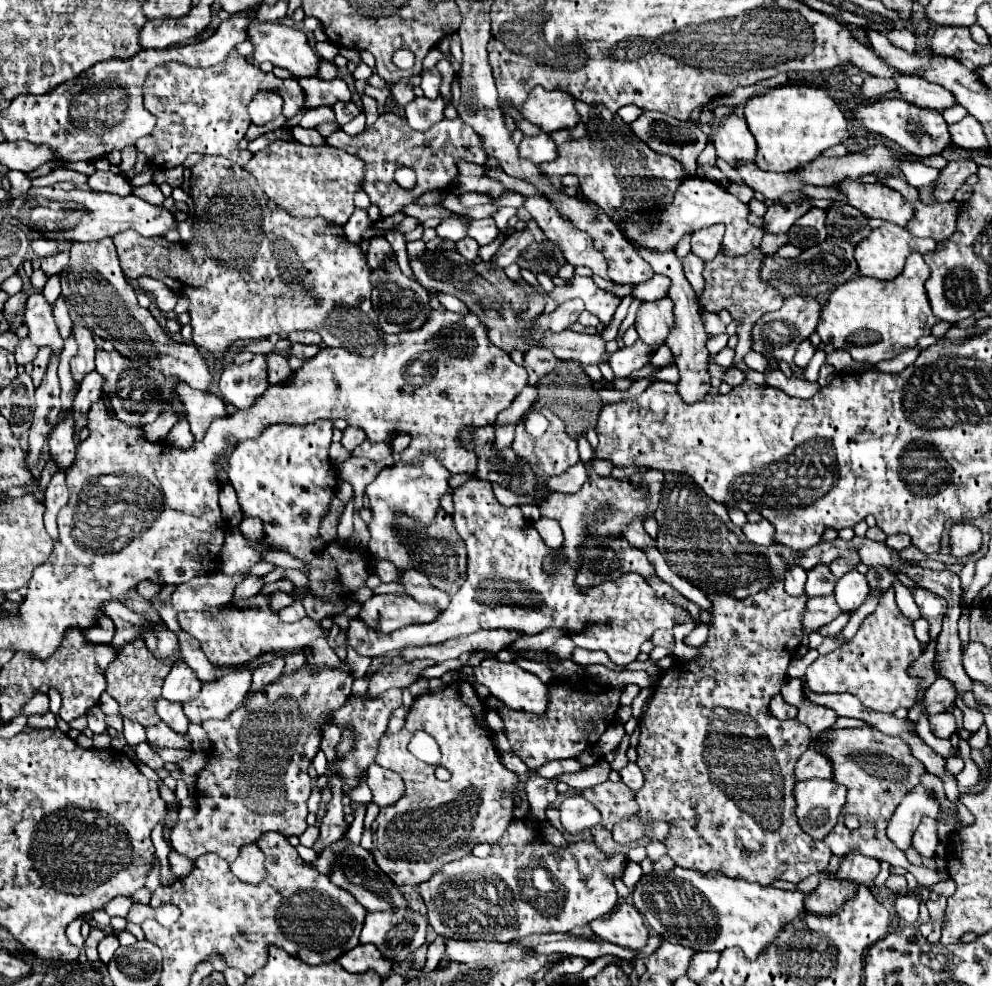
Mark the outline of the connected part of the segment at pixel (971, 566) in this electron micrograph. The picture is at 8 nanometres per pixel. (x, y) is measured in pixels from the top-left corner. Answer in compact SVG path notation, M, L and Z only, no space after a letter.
M969 561L963 567L960 573L962 589L966 589L972 582L975 573L975 562Z

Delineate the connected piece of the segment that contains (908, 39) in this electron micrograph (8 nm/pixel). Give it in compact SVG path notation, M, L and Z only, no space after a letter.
M890 31L886 37L892 45L904 49L906 53L910 53L910 55L916 53L916 37L910 31Z

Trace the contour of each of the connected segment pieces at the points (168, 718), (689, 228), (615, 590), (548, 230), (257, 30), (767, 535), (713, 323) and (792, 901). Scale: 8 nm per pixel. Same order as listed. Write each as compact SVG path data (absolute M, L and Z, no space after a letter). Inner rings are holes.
M158 699L156 701L156 711L160 715L160 719L172 729L172 731L186 731L188 729L189 721L182 711L182 705L176 705L176 703L170 703L166 699Z
M686 177L682 185L676 189L672 203L664 205L662 211L658 211L656 221L640 219L638 223L634 223L634 227L630 227L630 239L638 239L638 243L642 243L642 247L650 247L650 251L672 251L678 247L678 241L686 233L694 233L698 229L722 223L726 225L726 235L722 239L724 255L738 257L756 249L762 239L762 231L750 225L746 217L748 217L748 205L738 201L722 185L700 177Z
M472 477L468 481L468 485L462 485L458 491L452 491L452 495L454 495L454 505L456 505L454 515L452 515L454 527L462 535L466 549L468 549L468 579L466 579L464 587L452 597L450 607L446 611L442 611L434 623L408 625L408 627L394 631L394 633L380 633L380 631L368 629L358 619L352 619L350 629L348 629L348 643L350 643L350 647L356 649L356 653L368 655L368 657L386 657L394 651L400 651L402 647L440 643L440 641L460 637L460 635L470 635L474 631L482 631L482 629L504 627L504 629L514 629L514 631L522 631L528 635L536 635L548 627L558 627L558 629L570 629L570 633L584 633L586 631L590 639L584 645L576 645L576 647L584 647L590 651L602 649L608 653L608 657L614 663L628 665L628 663L637 660L642 643L646 639L650 639L656 629L674 629L676 625L686 625L690 621L690 613L684 607L672 603L670 599L658 597L654 593L654 589L646 583L646 579L638 573L628 573L628 575L620 577L618 581L606 581L606 583L602 583L598 587L590 587L590 589L578 589L574 585L576 571L570 565L558 567L558 571L554 575L542 573L542 561L544 561L544 557L550 555L552 549L542 541L538 531L532 527L532 521L524 519L524 515L520 513L518 507L506 509L496 501L490 483Z
M528 197L524 207L544 231L546 239L562 251L568 263L586 265L594 275L610 281L610 277L606 275L606 257L594 247L594 243L590 243L590 235L578 231L578 227L570 227L570 223L566 223L566 219L558 215L558 209L546 197Z
M244 11L238 15L246 15L246 19L250 19L250 27L248 27L248 41L254 45L254 61L260 65L264 61L274 63L276 67L284 67L288 71L294 73L294 77L314 77L316 75L316 67L318 67L318 57L314 53L314 49L308 43L308 37L302 29L294 27L294 25L282 25L282 23L260 23L256 13Z
M762 519L756 525L746 523L742 531L746 533L748 541L752 541L752 543L760 543L760 545L766 545L766 547L774 543L774 527L766 519Z
M706 313L704 315L704 329L708 335L720 335L726 331L726 325L722 323L722 319L716 313Z
M674 867L668 873L650 873L644 875L636 887L634 887L634 907L642 913L644 921L648 927L658 933L660 937L668 939L670 943L678 943L684 947L692 947L694 951L718 951L722 953L728 947L740 947L746 955L746 959L754 961L770 943L780 935L782 927L794 921L794 917L800 917L806 913L804 899L806 893L802 891L784 891L776 889L772 885L758 885L758 883L748 883L744 879L730 879L724 877L722 873L700 873L700 871L690 871L690 869L680 869ZM710 903L710 907L701 907Z

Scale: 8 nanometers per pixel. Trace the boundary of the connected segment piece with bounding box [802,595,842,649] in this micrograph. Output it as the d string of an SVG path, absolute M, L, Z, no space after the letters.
M834 595L828 597L812 597L806 603L806 611L802 615L802 627L804 627L804 637L802 644L809 649L808 635L814 633L818 627L822 627L824 623L836 619L842 613L842 609L836 607L836 599Z

